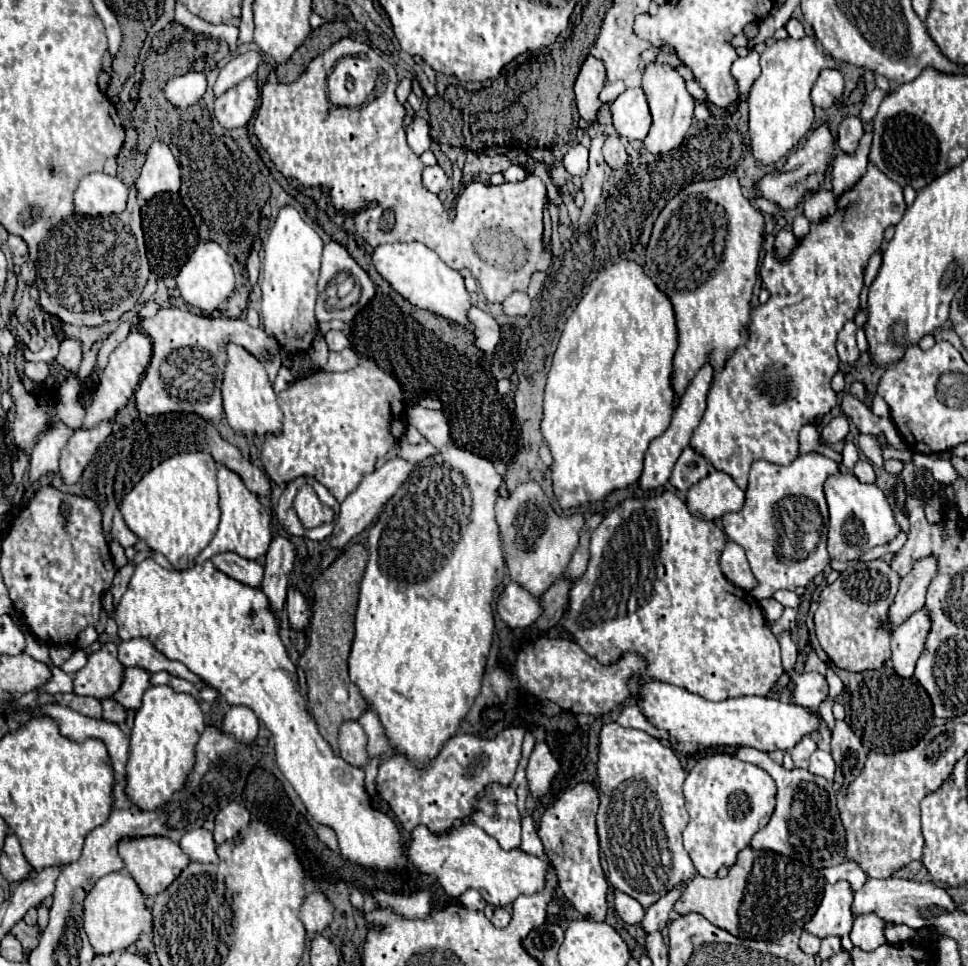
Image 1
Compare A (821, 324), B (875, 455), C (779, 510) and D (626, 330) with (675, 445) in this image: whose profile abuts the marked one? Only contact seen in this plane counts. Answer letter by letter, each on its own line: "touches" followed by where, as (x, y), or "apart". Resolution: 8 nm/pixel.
A: touches (704, 410)
B: apart
C: apart
D: touches (651, 441)

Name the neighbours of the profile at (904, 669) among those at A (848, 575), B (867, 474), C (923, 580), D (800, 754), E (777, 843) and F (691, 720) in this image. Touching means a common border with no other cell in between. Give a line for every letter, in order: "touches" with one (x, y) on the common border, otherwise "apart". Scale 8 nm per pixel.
A: touches (890, 647)
B: apart
C: touches (905, 620)
D: apart
E: apart
F: apart

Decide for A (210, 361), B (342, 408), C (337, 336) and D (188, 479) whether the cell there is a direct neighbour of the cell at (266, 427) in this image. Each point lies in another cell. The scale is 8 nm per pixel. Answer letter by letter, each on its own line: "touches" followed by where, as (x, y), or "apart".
A: touches (224, 370)
B: touches (282, 420)
C: apart
D: apart

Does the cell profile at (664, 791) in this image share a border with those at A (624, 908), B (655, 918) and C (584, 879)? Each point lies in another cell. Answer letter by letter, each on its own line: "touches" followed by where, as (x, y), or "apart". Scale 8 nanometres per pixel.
A: touches (632, 897)
B: touches (663, 895)
C: touches (596, 822)

